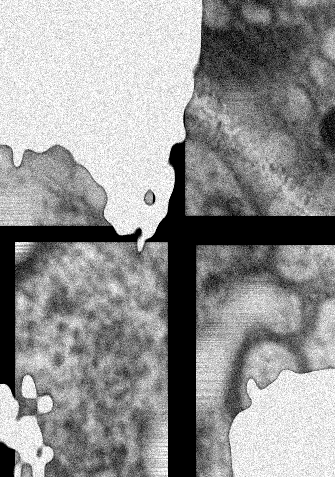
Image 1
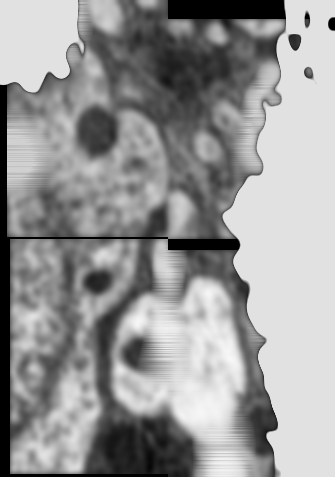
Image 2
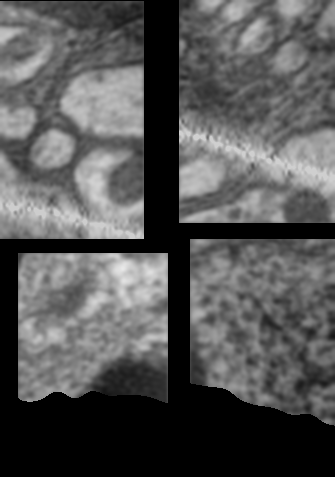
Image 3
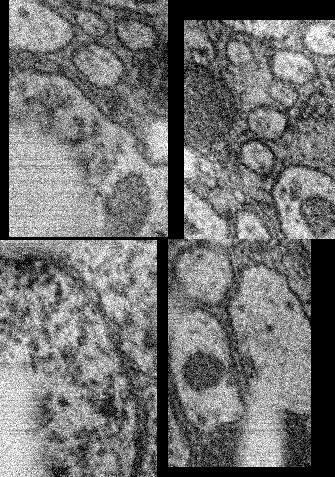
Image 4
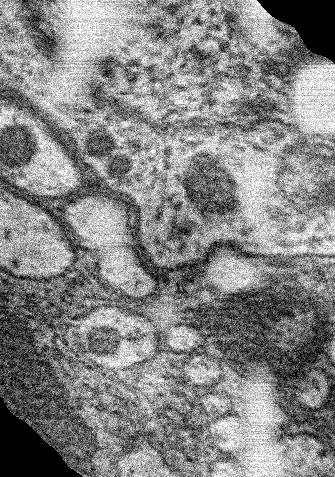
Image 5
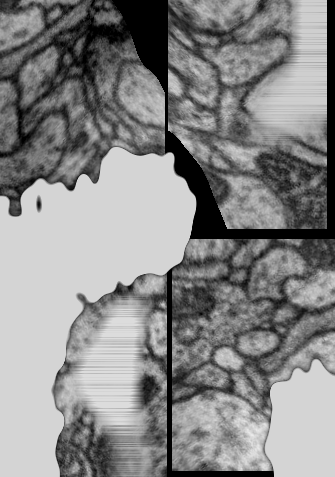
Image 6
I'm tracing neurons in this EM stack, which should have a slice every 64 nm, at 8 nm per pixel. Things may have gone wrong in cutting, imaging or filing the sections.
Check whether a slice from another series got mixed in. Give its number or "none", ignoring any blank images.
6

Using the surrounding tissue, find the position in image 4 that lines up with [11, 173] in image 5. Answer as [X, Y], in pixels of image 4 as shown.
[220, 356]

